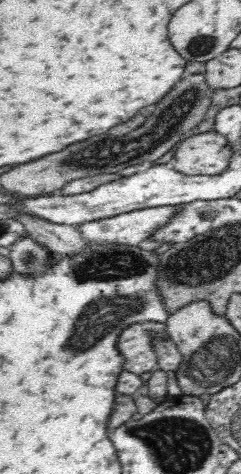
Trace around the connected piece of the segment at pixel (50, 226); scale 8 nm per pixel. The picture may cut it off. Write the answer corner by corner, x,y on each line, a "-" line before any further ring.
23,211
16,216
18,221
23,223
29,237
41,243
52,254
70,257
70,255
76,255
82,247
83,236
73,225
52,223

